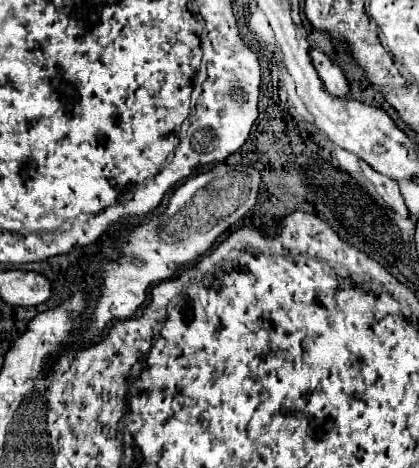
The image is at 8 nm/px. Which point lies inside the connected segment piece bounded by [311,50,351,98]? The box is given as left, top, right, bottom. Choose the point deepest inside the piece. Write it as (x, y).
(334, 81)

